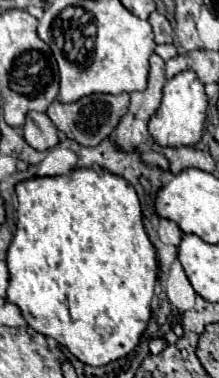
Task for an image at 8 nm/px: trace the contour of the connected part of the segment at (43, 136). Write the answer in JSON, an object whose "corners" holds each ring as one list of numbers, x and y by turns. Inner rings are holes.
{"corners":[[32,112,26,118,26,126,24,126,24,140,34,148,34,150,50,150,54,148,60,138,58,138,58,128,54,126,54,122,42,114,42,112]]}

